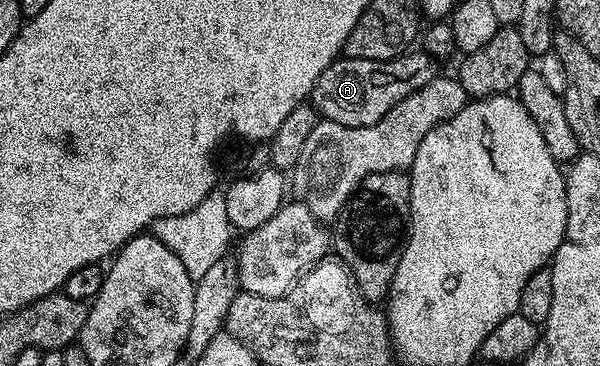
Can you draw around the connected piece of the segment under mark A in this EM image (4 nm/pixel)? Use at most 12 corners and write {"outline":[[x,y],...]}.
{"outline":[[424,52],[338,57],[310,94],[324,121],[377,123],[438,77]]}

